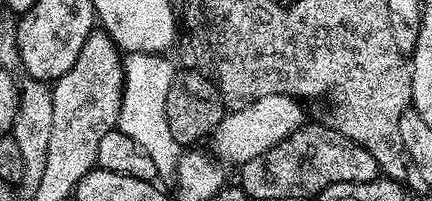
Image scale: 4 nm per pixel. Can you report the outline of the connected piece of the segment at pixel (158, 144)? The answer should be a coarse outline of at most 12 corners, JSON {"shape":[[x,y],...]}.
{"shape":[[163,54],[123,56],[118,131],[174,177],[181,146],[165,102],[177,68]]}

